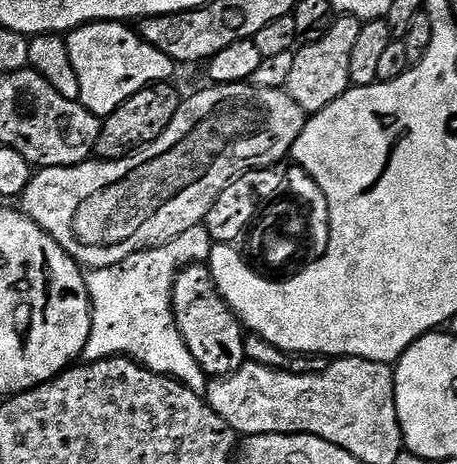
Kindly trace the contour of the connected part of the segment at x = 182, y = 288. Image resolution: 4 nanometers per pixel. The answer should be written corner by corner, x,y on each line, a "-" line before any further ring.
204,264
191,265
177,274
177,281
173,284
173,314
179,331
187,343
187,351
195,355
195,363
203,367
206,378
230,377
247,364
246,330
215,287
215,279

